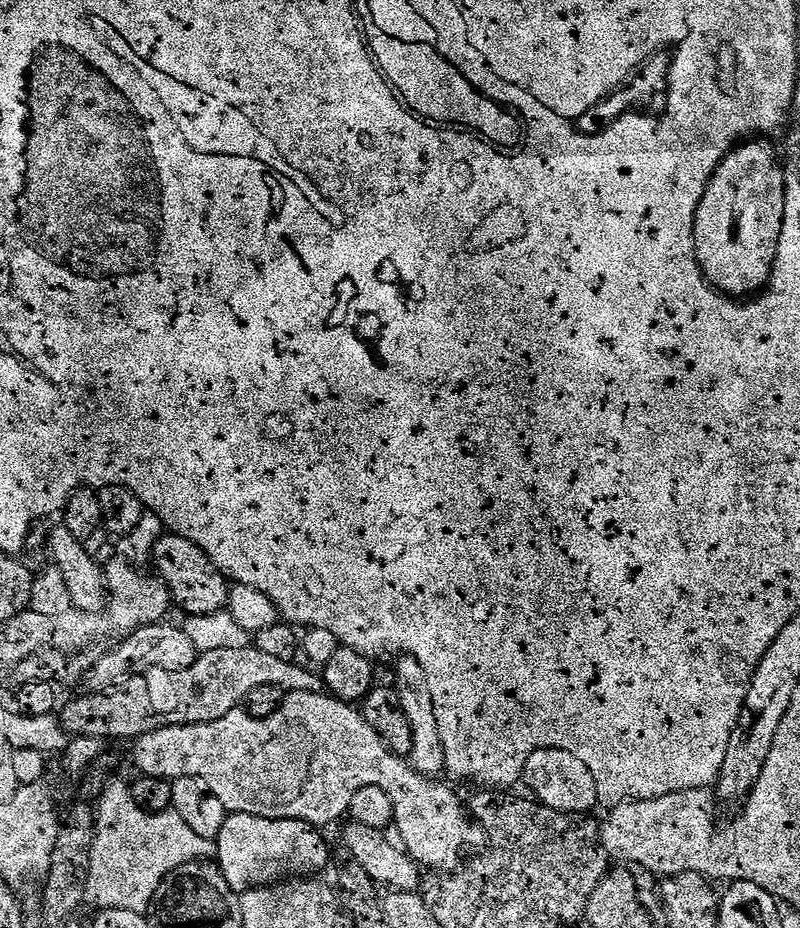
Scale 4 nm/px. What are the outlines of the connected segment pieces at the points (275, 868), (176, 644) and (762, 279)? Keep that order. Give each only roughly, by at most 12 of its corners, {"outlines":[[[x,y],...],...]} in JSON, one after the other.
{"outlines":[[[225,815],[218,863],[233,885],[312,878],[328,844],[305,820]],[[183,627],[127,633],[92,668],[92,692],[197,658]],[[737,144],[704,187],[696,260],[726,296],[772,277],[784,169]]]}

